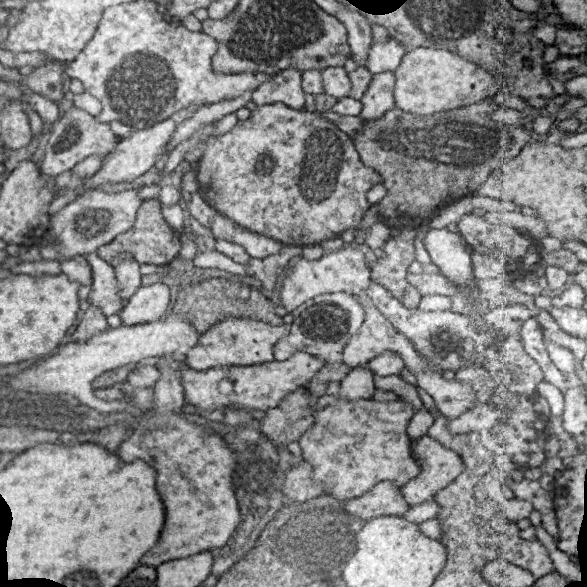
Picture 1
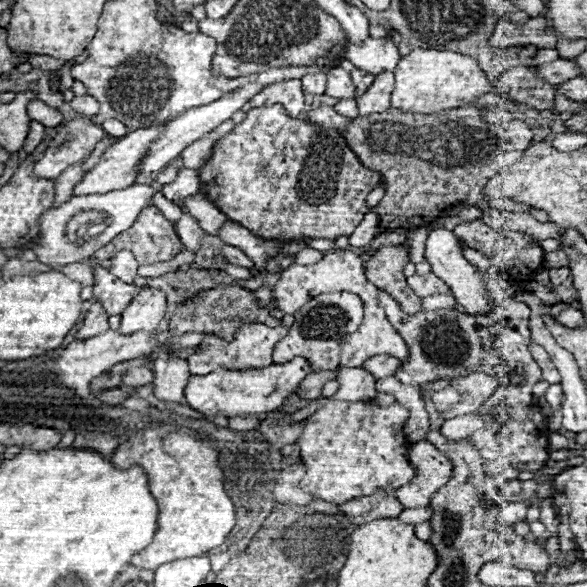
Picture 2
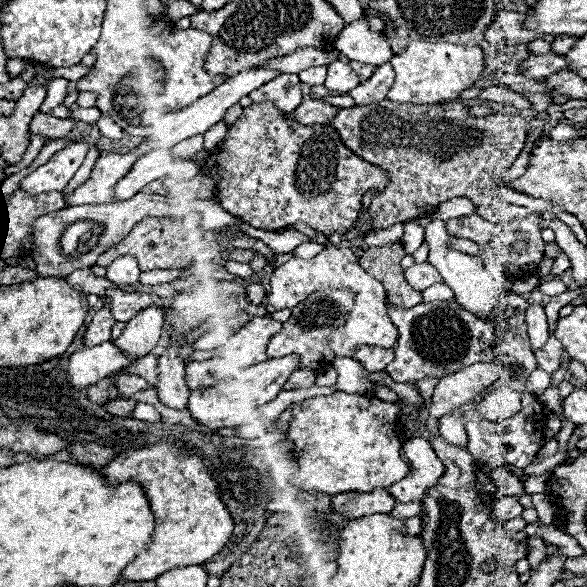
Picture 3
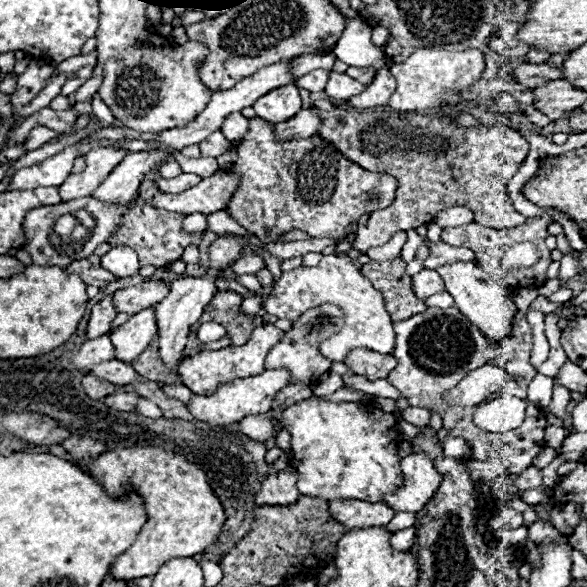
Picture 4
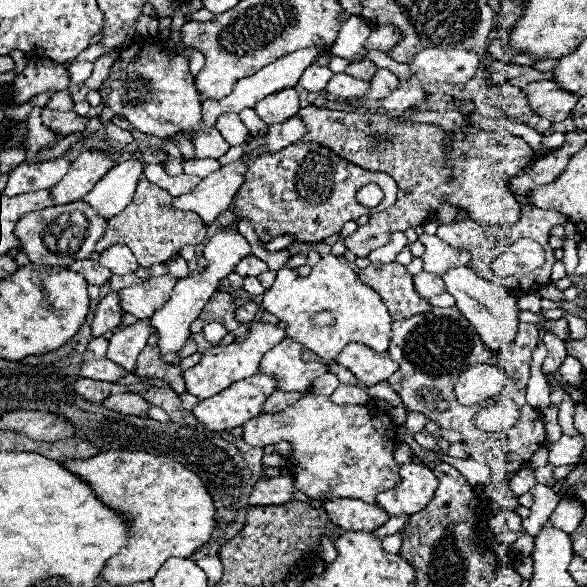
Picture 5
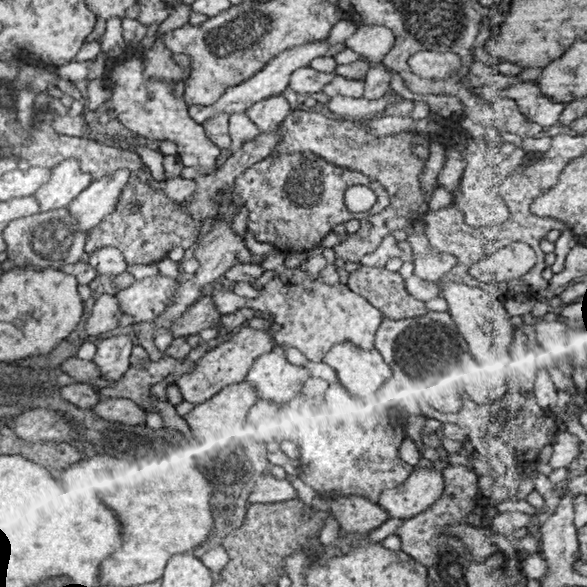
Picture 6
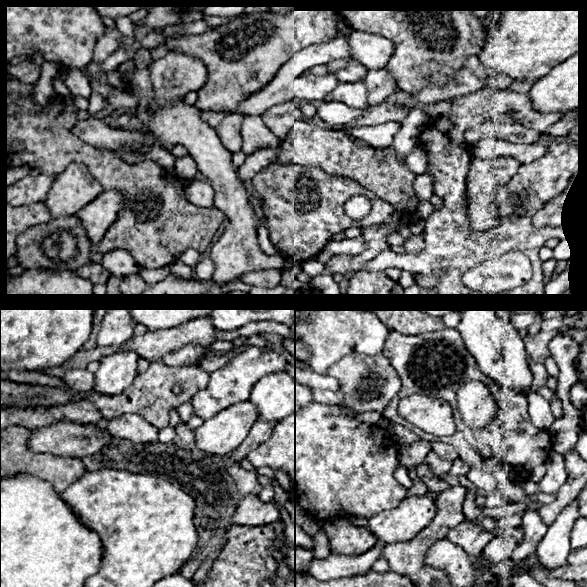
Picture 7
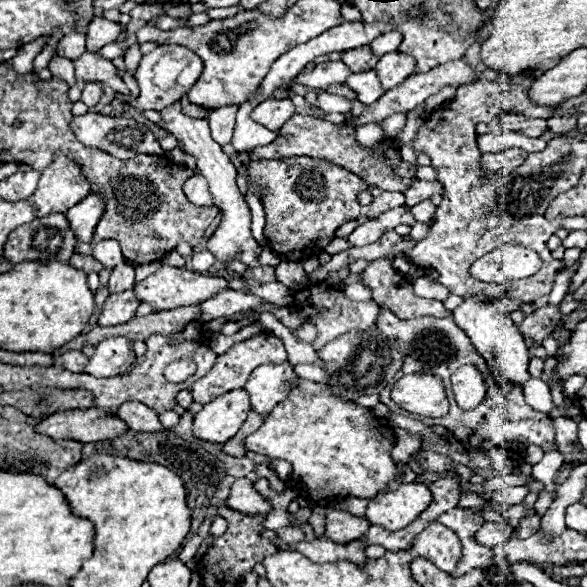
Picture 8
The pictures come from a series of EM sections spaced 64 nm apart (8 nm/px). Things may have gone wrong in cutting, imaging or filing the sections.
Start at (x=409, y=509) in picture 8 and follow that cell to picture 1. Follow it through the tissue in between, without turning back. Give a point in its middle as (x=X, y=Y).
(x=440, y=465)

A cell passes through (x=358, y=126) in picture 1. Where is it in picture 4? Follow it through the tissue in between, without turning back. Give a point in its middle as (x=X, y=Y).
(x=308, y=123)

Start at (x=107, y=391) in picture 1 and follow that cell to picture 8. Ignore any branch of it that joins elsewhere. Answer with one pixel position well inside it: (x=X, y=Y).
(x=137, y=417)

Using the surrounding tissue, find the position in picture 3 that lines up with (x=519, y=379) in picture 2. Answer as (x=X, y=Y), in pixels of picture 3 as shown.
(x=517, y=371)

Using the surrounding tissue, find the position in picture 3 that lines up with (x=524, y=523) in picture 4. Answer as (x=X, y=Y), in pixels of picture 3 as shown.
(x=522, y=515)

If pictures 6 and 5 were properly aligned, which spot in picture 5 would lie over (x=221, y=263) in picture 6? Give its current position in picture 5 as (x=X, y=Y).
(x=230, y=260)

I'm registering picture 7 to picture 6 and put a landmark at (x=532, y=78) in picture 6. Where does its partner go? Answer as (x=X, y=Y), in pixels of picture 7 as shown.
(x=532, y=85)

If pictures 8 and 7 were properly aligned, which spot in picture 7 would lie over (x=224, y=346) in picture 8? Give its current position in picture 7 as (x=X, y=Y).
(x=224, y=362)

